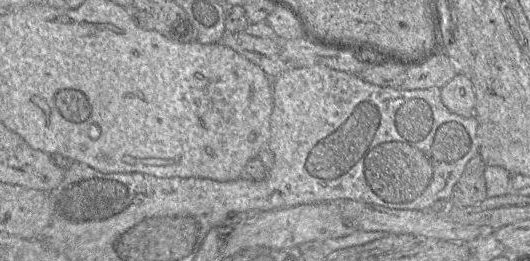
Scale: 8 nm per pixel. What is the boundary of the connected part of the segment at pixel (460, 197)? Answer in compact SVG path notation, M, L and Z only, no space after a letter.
M479 153L469 160L453 187L451 201L454 206L469 207L477 205L487 198L485 168L486 165Z

